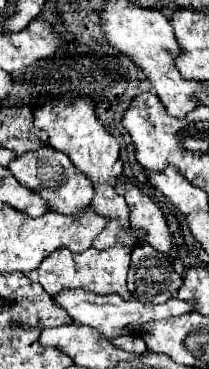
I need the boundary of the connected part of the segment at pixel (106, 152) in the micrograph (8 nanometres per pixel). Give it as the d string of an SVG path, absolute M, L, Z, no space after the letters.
M64 97L60 101L48 103L34 113L34 127L44 129L48 133L48 145L66 153L70 157L70 161L74 163L74 167L78 171L82 171L86 177L90 177L90 181L94 185L92 209L94 209L96 215L102 215L104 219L108 219L108 223L102 229L102 233L94 239L92 245L96 249L104 251L106 247L114 247L114 243L126 243L126 247L134 249L136 239L132 237L132 231L130 231L128 205L114 191L116 177L112 173L112 167L118 161L118 149L120 147L118 147L116 139L98 123L96 113L94 113L94 101L88 99L88 97L74 97L74 99Z

